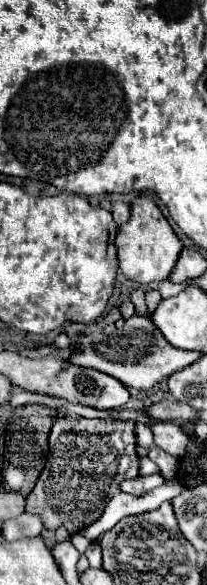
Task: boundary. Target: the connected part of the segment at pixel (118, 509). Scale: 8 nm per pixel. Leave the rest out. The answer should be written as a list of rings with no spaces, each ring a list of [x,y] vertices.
[[[171,483],[171,485],[161,485],[155,487],[151,491],[147,491],[145,495],[129,495],[129,493],[117,493],[105,507],[103,515],[99,517],[99,521],[93,521],[91,525],[87,525],[87,529],[81,529],[79,535],[87,537],[89,541],[97,541],[99,535],[103,535],[105,531],[109,531],[111,527],[115,527],[115,523],[123,517],[131,517],[131,515],[139,515],[139,513],[147,513],[151,509],[157,509],[161,503],[171,501],[173,497],[179,495],[179,491],[183,491],[183,485],[179,483]]]

